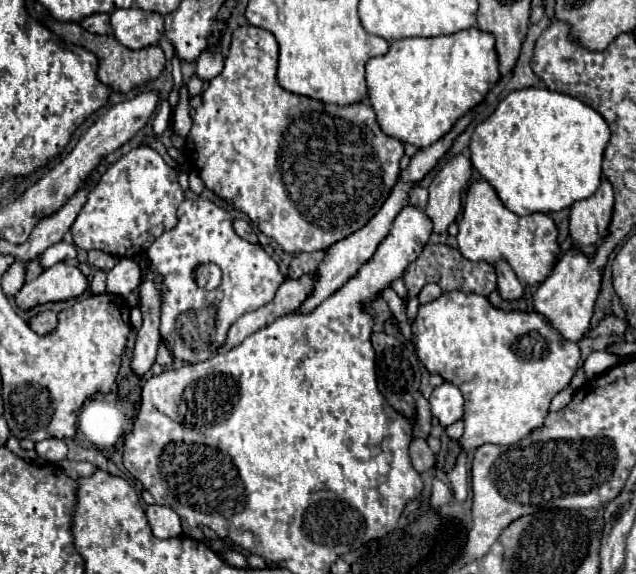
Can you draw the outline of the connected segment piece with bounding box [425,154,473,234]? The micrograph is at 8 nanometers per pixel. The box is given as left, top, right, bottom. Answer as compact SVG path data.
M459 154L435 174L429 186L429 204L425 206L425 214L433 222L435 234L445 234L449 224L455 222L461 210L461 192L471 178L471 170L469 158Z

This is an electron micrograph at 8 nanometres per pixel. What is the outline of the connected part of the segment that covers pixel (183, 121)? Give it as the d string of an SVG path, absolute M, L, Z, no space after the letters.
M183 84L179 88L179 104L175 110L175 132L185 138L191 130L191 118L189 118L189 92L187 86Z

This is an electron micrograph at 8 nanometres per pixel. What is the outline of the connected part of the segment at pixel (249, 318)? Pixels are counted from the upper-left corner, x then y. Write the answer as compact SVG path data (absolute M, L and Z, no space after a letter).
M315 272L305 274L305 276L297 278L297 280L287 278L287 280L279 286L275 298L273 298L269 304L261 306L261 308L255 310L255 312L249 312L249 314L245 314L245 316L241 316L241 318L229 328L227 342L225 342L225 346L219 348L219 350L231 350L233 346L241 344L249 334L253 334L253 332L257 332L257 330L269 326L273 320L277 320L277 318L281 318L281 316L285 316L285 314L297 312L299 306L311 296L311 292L313 292L313 288L315 288L315 280L317 280L317 278L315 278Z

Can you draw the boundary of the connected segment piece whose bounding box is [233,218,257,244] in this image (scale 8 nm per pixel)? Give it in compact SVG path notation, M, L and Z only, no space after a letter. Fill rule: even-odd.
M237 218L237 220L233 222L233 228L235 228L235 232L237 232L243 240L249 240L251 244L257 244L257 236L255 236L255 232L253 232L253 228L251 228L251 224L249 224L247 220Z

